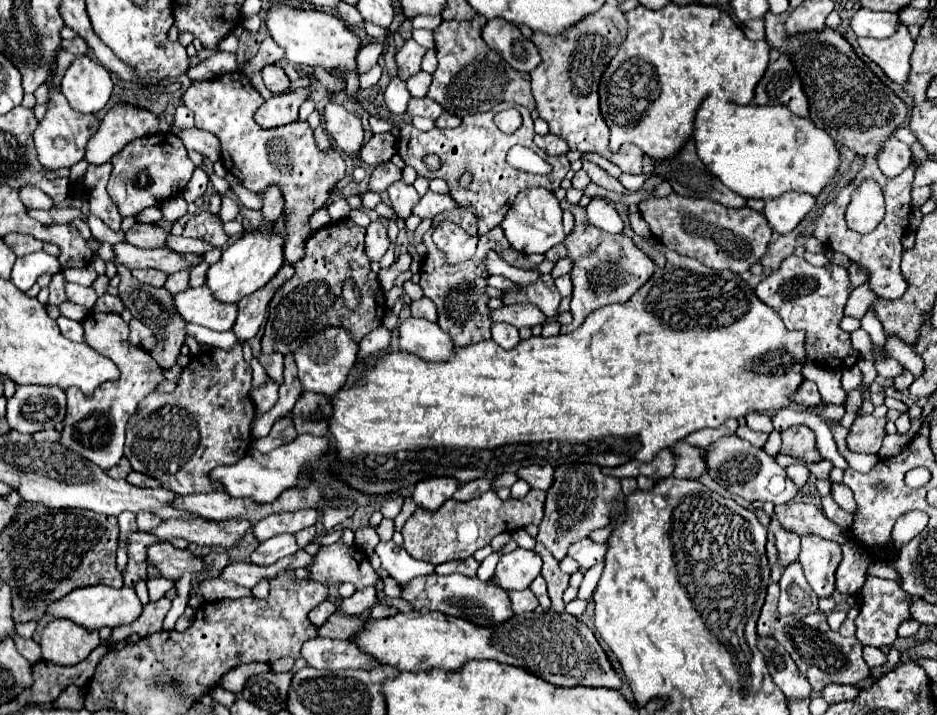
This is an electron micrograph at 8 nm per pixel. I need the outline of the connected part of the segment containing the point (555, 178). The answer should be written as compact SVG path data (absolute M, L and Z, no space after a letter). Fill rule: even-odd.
M500 102L496 108L492 108L488 112L476 112L476 114L470 114L470 116L462 118L462 124L454 130L434 128L430 132L422 132L422 130L414 128L412 124L406 124L400 132L398 154L402 156L406 166L412 166L418 172L418 176L424 176L428 180L432 180L432 178L446 180L448 186L450 186L452 200L456 204L460 204L462 208L470 210L472 214L476 214L478 232L486 234L502 222L504 214L508 212L508 208L512 206L512 202L514 202L514 198L520 190L526 190L526 188L532 188L532 186L542 186L542 188L554 192L560 186L560 182L564 180L566 172L570 170L570 162L566 160L566 156L548 156L546 152L542 154L542 158L548 160L554 166L554 172L548 174L548 176L528 174L528 172L522 172L522 170L516 170L516 168L508 166L506 164L506 154L514 144L522 144L526 148L532 148L536 154L542 152L532 142L532 136L534 136L534 126L532 126L532 118L530 118L528 108L524 108L520 104L512 104L512 102ZM506 108L516 108L522 114L522 126L514 134L504 134L494 124L494 114L498 114L500 110L506 110ZM430 154L436 154L440 158L440 168L438 170L430 170L426 166L424 158L430 156ZM466 170L474 174L474 180L472 180L468 190L462 190L458 186L458 178Z

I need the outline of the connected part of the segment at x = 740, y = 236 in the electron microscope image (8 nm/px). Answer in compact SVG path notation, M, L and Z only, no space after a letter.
M650 192L646 200L638 204L640 214L648 222L652 234L666 244L666 248L676 250L678 254L690 256L708 268L716 270L732 270L736 274L750 270L754 262L758 262L772 236L772 228L764 214L744 206L744 208L726 208L712 200L702 198L684 198L676 192L658 198Z

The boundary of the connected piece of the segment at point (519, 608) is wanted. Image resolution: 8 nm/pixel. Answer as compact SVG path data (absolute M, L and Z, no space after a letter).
M530 588L526 590L508 590L510 602L512 602L512 612L514 614L522 614L522 612L532 612L538 606L538 598L534 596L534 592L530 592Z

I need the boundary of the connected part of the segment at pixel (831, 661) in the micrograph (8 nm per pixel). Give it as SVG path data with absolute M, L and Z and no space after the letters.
M772 582L768 586L766 602L758 620L758 636L770 636L788 650L798 670L808 678L814 694L822 692L822 688L826 688L828 684L858 684L870 678L870 666L862 658L860 640L856 640L854 636L844 638L838 632L832 632L826 622L826 614L822 612L808 616L800 614L782 616L776 606L778 606L778 584Z

